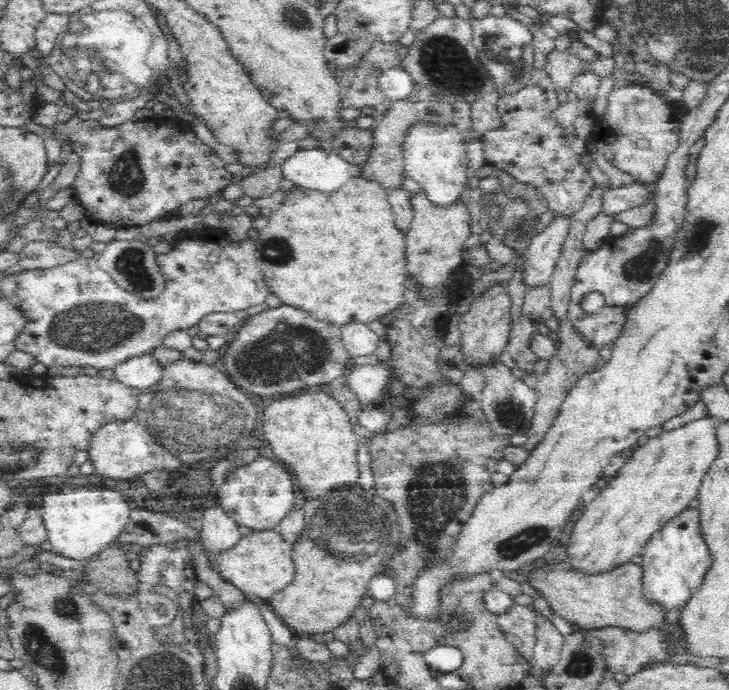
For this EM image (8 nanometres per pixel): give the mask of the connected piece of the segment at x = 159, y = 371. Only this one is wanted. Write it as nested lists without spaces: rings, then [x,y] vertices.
[[[152,353],[130,358],[112,370],[114,380],[139,391],[158,384],[163,376],[163,367]]]

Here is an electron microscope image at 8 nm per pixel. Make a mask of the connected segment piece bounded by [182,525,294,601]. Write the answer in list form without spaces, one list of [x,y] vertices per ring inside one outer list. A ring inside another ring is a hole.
[[[183,525],[186,536],[191,542],[198,545],[200,553],[206,557],[206,565],[216,573],[220,579],[236,587],[244,596],[251,596],[264,601],[272,596],[276,590],[286,588],[294,580],[293,545],[275,528],[268,530],[252,530],[251,534],[242,535],[234,546],[226,550],[207,550],[203,546],[201,532],[192,527]]]

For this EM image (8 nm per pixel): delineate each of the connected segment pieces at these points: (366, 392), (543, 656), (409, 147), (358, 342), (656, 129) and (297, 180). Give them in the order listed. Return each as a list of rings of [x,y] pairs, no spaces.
[[[381,362],[376,365],[354,366],[352,370],[346,371],[345,377],[350,392],[358,398],[362,409],[375,407],[392,379],[390,369],[386,363]]]
[[[534,603],[528,604],[526,607],[534,613],[536,642],[532,662],[550,671],[561,659],[565,636],[556,629],[550,617],[546,616]]]
[[[416,125],[409,130],[403,142],[405,154],[404,173],[416,184],[420,184],[426,199],[439,207],[452,206],[460,202],[460,196],[468,182],[469,156],[466,153],[464,134],[454,127],[438,129],[432,125]]]
[[[346,322],[339,326],[343,345],[350,359],[375,354],[380,337],[363,322]]]
[[[632,83],[622,88],[615,87],[607,99],[609,105],[603,118],[604,128],[595,127],[593,135],[587,140],[586,150],[593,155],[603,153],[613,166],[631,174],[638,182],[657,183],[666,168],[668,157],[678,146],[679,134],[683,130],[683,124],[672,112],[667,97],[642,83]]]
[[[328,147],[300,149],[279,165],[283,178],[302,189],[334,192],[352,176],[361,175],[363,165],[350,164]]]

